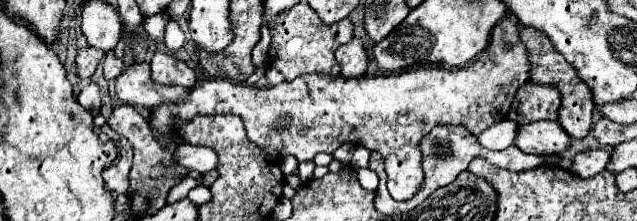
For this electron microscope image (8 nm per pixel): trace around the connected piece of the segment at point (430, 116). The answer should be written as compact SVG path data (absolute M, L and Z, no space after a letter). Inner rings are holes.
M517 18L501 20L491 36L491 46L487 46L475 62L471 62L465 68L417 68L409 72L399 74L387 74L387 76L361 76L361 78L343 78L343 76L325 76L325 74L305 74L295 78L293 82L281 82L273 88L257 90L249 84L231 84L229 80L205 80L201 86L195 86L189 96L179 102L177 106L167 104L157 108L149 122L163 130L163 132L175 132L173 130L173 116L179 116L183 120L191 120L195 114L235 114L243 120L243 126L247 130L247 138L257 144L261 150L265 150L273 158L283 158L287 154L293 154L299 162L313 160L319 152L333 154L339 144L351 142L351 144L363 144L369 150L377 150L385 158L385 170L389 176L387 188L395 200L409 200L423 184L423 170L421 170L421 152L419 152L419 140L425 136L433 126L437 124L461 124L471 134L479 136L485 128L493 126L495 122L507 118L509 106L515 98L515 92L519 86L523 86L529 80L529 60L525 46L519 40L519 22ZM279 120L289 120L285 128L279 128Z

